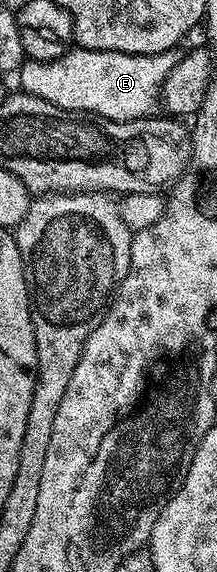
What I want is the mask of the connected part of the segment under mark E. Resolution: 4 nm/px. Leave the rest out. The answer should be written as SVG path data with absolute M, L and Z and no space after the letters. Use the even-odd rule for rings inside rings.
M70 48L66 54L50 62L22 62L20 89L64 110L96 116L107 122L130 122L146 117L152 111L149 109L153 102L155 106L163 80L177 59L178 55L173 50L165 50L161 54L124 54Z

